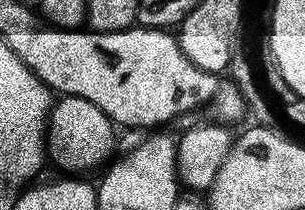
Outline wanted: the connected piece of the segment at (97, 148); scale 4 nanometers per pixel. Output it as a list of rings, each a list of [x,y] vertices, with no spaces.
[[[61,97],[48,114],[45,131],[48,160],[66,169],[69,172],[66,174],[89,175],[85,173],[92,169],[100,170],[114,156],[113,132],[113,122],[106,113],[99,111],[99,107],[95,107],[95,103],[87,103],[87,99],[78,97]]]

